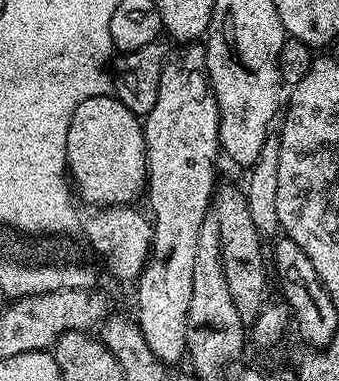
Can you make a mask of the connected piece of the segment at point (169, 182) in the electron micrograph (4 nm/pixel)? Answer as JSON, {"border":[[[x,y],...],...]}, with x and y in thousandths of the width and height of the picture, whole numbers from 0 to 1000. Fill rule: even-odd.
{"border":[[[590,110],[560,113],[531,126],[534,136],[513,142],[496,157],[481,181],[481,192],[469,202],[469,255],[457,255],[457,286],[445,286],[445,297],[425,304],[422,331],[428,336],[428,454],[434,462],[434,522],[440,512],[440,543],[451,551],[445,562],[445,583],[451,591],[451,643],[440,654],[440,680],[428,688],[425,706],[416,709],[416,722],[398,738],[404,753],[404,827],[398,824],[398,845],[413,858],[422,885],[434,895],[434,916],[445,916],[454,937],[490,958],[522,958],[537,940],[552,932],[546,898],[552,895],[552,864],[558,861],[558,814],[563,811],[563,759],[569,756],[569,735],[575,719],[575,654],[587,643],[587,601],[599,591],[599,580],[611,572],[622,554],[622,535],[634,509],[634,478],[628,465],[640,454],[640,428],[628,415],[646,407],[652,396],[652,373],[646,370],[646,286],[640,268],[628,252],[628,239],[617,228],[617,202],[605,194],[605,126]]]}

